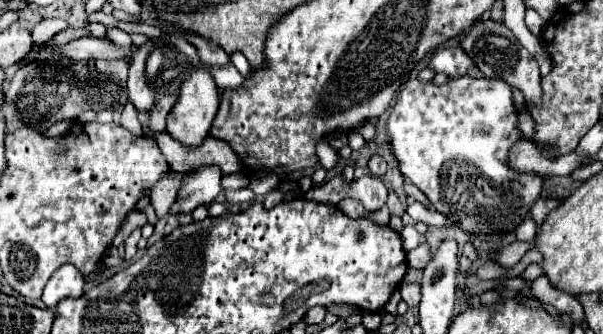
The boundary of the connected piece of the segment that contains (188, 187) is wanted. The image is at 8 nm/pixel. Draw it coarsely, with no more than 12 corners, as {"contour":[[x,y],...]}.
{"contour":[[217,165],[185,175],[171,213],[193,211],[219,195]]}

